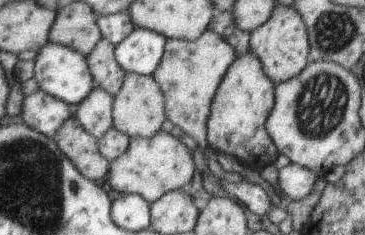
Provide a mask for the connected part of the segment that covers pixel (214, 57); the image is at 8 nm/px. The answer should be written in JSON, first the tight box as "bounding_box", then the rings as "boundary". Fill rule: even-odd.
{"bounding_box":[151,29,235,148],"boundary":[[[206,29],[194,40],[170,39],[170,44],[166,44],[166,56],[161,57],[162,64],[157,64],[158,72],[152,71],[151,76],[158,80],[158,85],[162,84],[161,91],[166,92],[165,119],[204,148],[209,104],[222,75],[234,60],[235,52],[219,34]]]}

